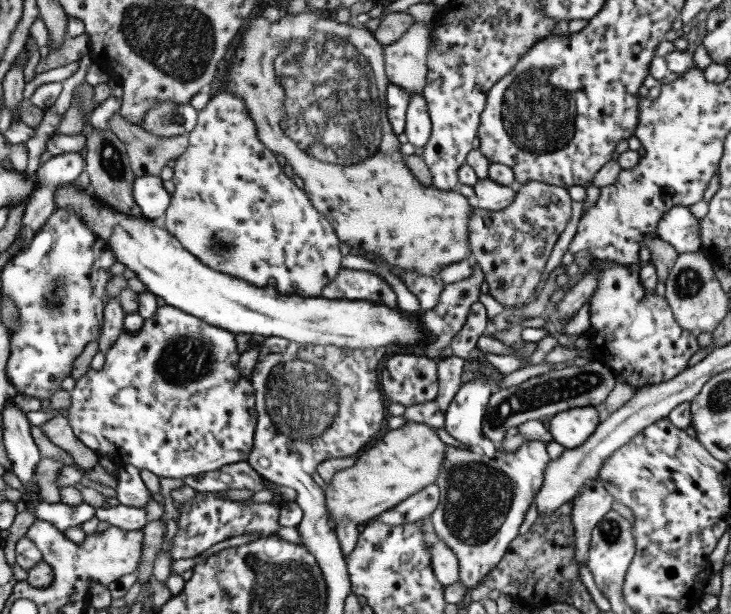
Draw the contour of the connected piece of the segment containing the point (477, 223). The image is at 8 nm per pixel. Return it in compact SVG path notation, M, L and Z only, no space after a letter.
M532 180L526 184L518 184L514 202L500 211L487 211L474 204L469 223L470 260L472 263L478 264L485 273L486 281L484 283L488 283L488 295L505 306L507 313L504 318L509 317L510 313L514 314L514 310L524 309L524 302L530 305L534 301L532 296L535 289L539 287L546 262L572 218L572 201L569 192L564 187Z

